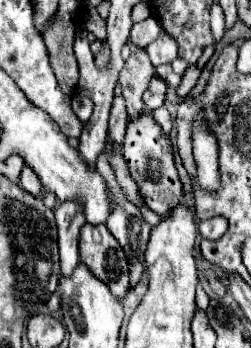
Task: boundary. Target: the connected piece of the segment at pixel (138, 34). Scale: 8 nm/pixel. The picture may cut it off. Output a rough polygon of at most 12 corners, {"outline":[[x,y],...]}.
{"outline":[[156,18],[136,22],[130,42],[146,48],[162,32]]}

